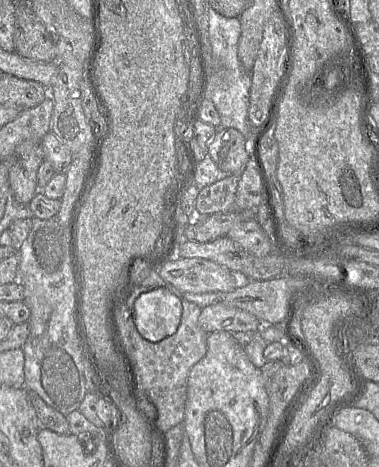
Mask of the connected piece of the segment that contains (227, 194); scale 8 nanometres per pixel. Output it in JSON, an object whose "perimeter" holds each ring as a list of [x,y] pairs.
{"perimeter":[[[229,175],[199,191],[195,216],[208,216],[235,210],[235,195],[240,175]]]}

